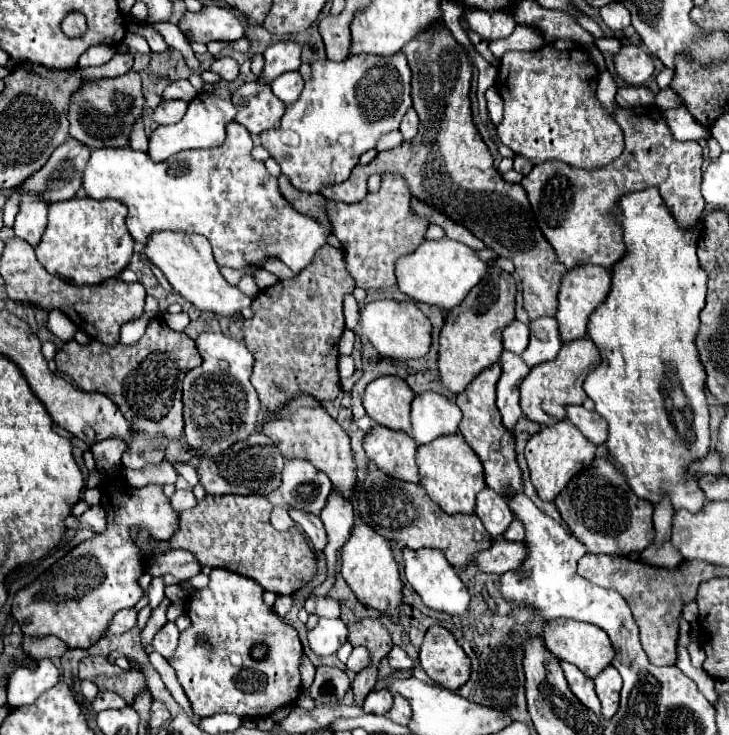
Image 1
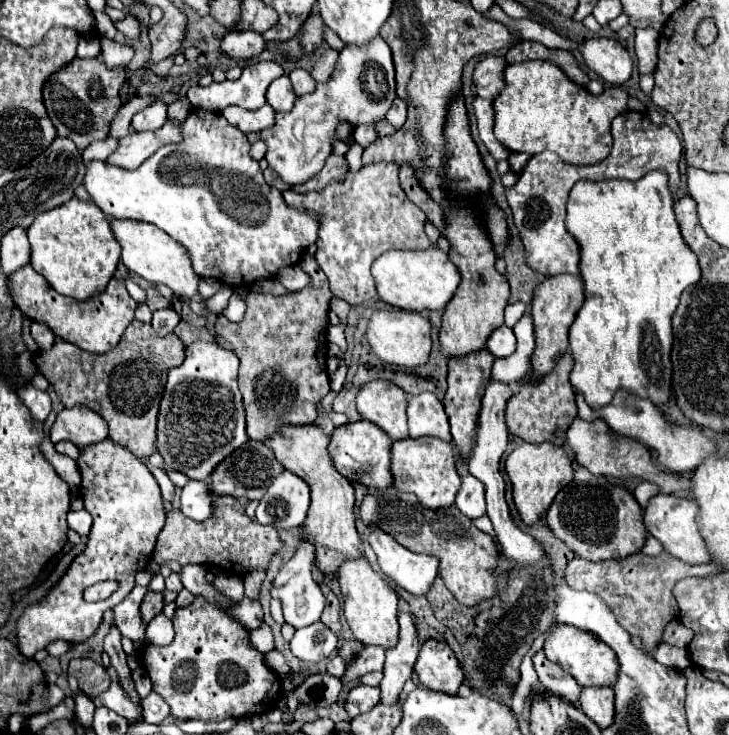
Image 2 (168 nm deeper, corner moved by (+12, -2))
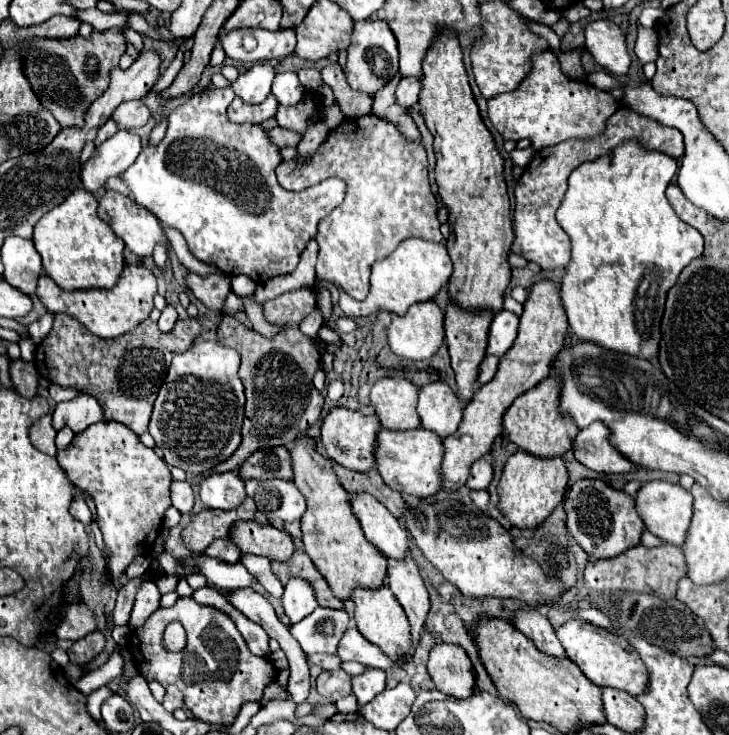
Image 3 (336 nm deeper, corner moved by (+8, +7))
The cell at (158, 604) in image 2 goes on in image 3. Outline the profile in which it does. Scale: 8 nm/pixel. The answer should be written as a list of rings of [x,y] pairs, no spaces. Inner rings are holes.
[[[162,574],[162,576],[156,580],[156,586],[160,588],[160,594],[174,592],[176,584],[178,584],[178,578],[176,578],[176,576],[166,576],[166,574]]]

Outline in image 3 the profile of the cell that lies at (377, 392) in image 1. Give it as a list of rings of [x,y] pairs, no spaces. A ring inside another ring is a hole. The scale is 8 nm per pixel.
[[[380,378],[370,392],[370,404],[388,430],[412,430],[420,426],[416,414],[418,388],[406,378]]]

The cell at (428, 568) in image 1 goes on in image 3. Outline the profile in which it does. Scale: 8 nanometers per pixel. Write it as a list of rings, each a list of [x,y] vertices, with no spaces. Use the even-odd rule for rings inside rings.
[[[352,496],[352,512],[360,520],[368,542],[386,558],[406,560],[410,556],[410,540],[404,526],[374,496]]]

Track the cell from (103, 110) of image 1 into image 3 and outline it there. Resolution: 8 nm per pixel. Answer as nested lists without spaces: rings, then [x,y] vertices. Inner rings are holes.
[[[118,28],[92,32],[90,40],[82,36],[70,40],[36,40],[24,54],[24,70],[42,106],[54,114],[60,126],[82,128],[88,106],[108,88],[110,70],[118,66],[124,52],[126,40],[118,34]]]

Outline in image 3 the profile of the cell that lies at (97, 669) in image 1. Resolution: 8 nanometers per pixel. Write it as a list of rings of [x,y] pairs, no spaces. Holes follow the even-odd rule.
[[[92,632],[92,634],[76,640],[68,648],[68,656],[70,656],[70,662],[74,662],[78,666],[84,666],[90,660],[94,660],[102,652],[102,648],[104,648],[104,634],[102,632]]]

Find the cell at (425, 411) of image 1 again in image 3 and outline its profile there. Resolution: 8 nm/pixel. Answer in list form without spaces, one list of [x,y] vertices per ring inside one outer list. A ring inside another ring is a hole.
[[[432,382],[420,388],[416,412],[422,426],[436,432],[440,438],[456,432],[462,420],[462,406],[452,388],[444,382]]]

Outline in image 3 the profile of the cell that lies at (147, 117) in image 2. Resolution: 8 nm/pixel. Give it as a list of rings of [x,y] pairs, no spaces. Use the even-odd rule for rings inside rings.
[[[130,100],[130,102],[120,104],[116,112],[112,114],[112,118],[118,122],[120,128],[134,130],[134,128],[144,126],[152,118],[152,114],[150,114],[150,108],[142,100]]]

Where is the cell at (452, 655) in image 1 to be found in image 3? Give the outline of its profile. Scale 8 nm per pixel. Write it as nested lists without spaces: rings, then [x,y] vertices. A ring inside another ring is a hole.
[[[436,644],[430,650],[428,674],[436,688],[454,698],[468,698],[474,692],[474,668],[464,648]]]

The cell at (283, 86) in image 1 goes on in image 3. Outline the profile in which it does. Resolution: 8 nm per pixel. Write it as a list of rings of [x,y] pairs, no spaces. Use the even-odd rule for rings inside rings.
[[[280,72],[274,78],[272,94],[282,106],[296,106],[304,94],[304,88],[296,76],[296,72]]]

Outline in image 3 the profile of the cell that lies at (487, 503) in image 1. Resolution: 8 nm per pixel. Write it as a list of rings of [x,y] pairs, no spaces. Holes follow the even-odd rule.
[[[480,458],[480,460],[476,460],[474,464],[472,464],[472,468],[470,468],[470,478],[468,478],[468,482],[466,482],[466,486],[470,488],[470,490],[486,490],[488,486],[490,486],[490,482],[492,482],[492,466],[490,466],[490,462],[488,460],[484,460],[484,458]]]

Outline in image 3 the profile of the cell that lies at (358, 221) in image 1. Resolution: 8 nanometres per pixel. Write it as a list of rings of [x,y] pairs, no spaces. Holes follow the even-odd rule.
[[[372,114],[362,118],[346,118],[336,126],[328,140],[318,148],[318,152],[312,156],[310,162],[298,166],[294,160],[282,162],[276,168],[276,176],[282,188],[286,190],[306,190],[326,178],[340,178],[346,182],[346,200],[332,210],[320,224],[316,242],[320,246],[318,250],[318,264],[316,264],[316,276],[322,280],[328,280],[340,288],[344,288],[354,300],[364,300],[370,292],[370,268],[374,262],[386,258],[402,240],[406,238],[422,238],[430,242],[440,242],[440,224],[436,220],[436,198],[430,192],[428,182],[428,160],[426,150],[422,144],[412,144],[400,132],[394,124],[380,120]]]

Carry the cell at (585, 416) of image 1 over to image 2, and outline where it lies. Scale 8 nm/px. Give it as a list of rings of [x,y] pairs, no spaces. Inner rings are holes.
[[[576,417],[576,421],[572,421],[572,425],[568,429],[566,445],[572,449],[576,463],[582,465],[584,469],[588,469],[594,475],[616,477],[616,479],[640,477],[644,481],[650,481],[650,483],[658,485],[662,493],[676,493],[680,489],[690,489],[690,479],[688,477],[672,475],[672,473],[664,471],[664,467],[652,465],[650,451],[646,451],[644,445],[612,433],[612,429],[604,421],[600,421],[600,419],[588,423],[588,421],[582,421],[580,417]]]

